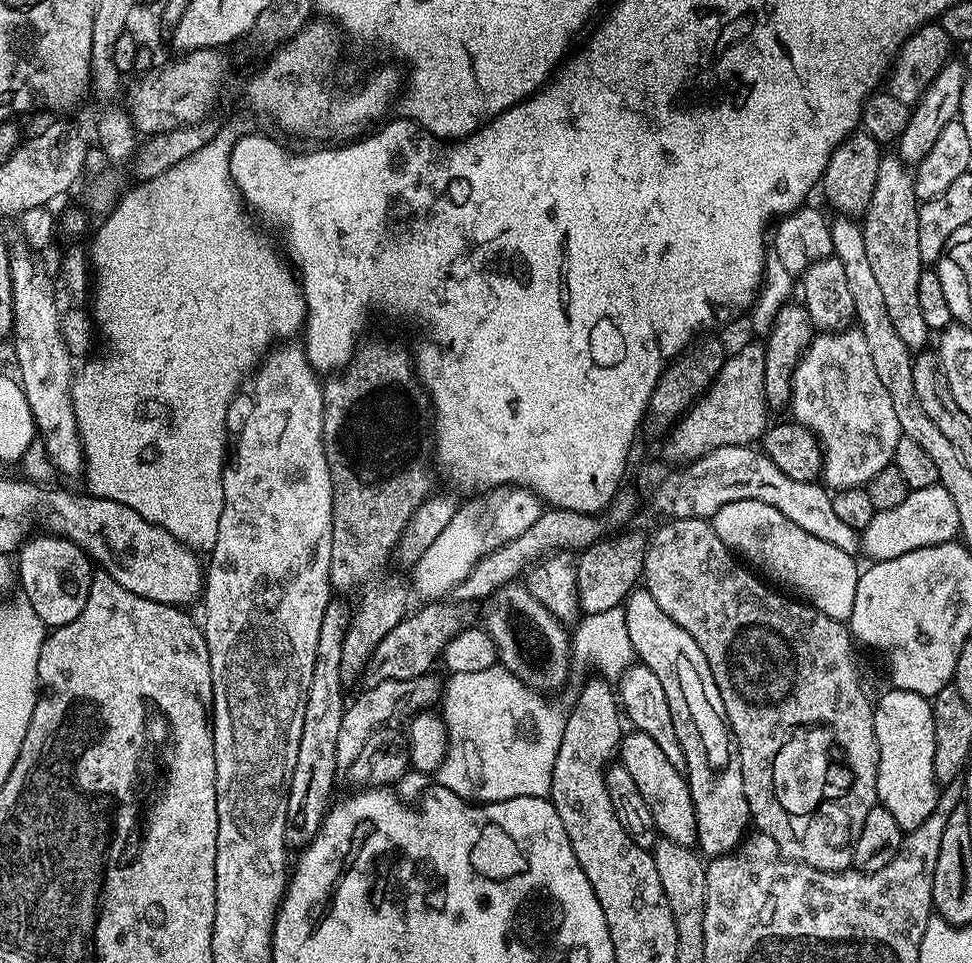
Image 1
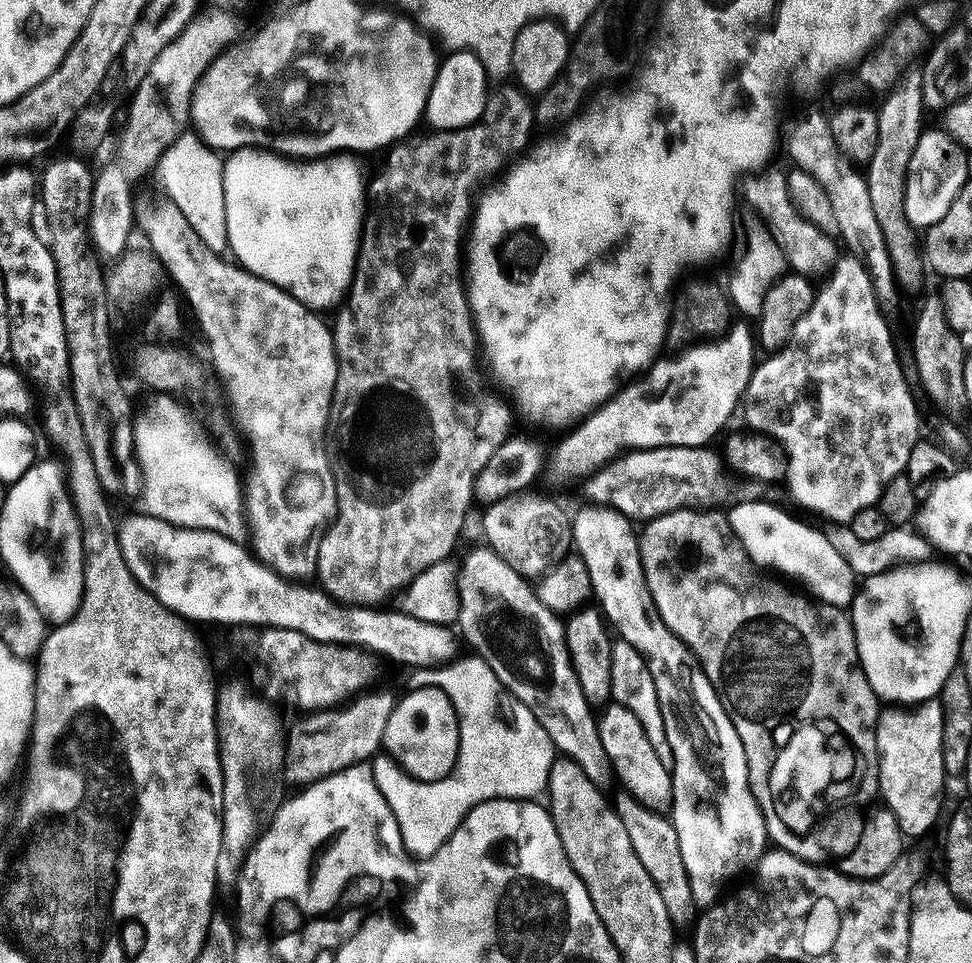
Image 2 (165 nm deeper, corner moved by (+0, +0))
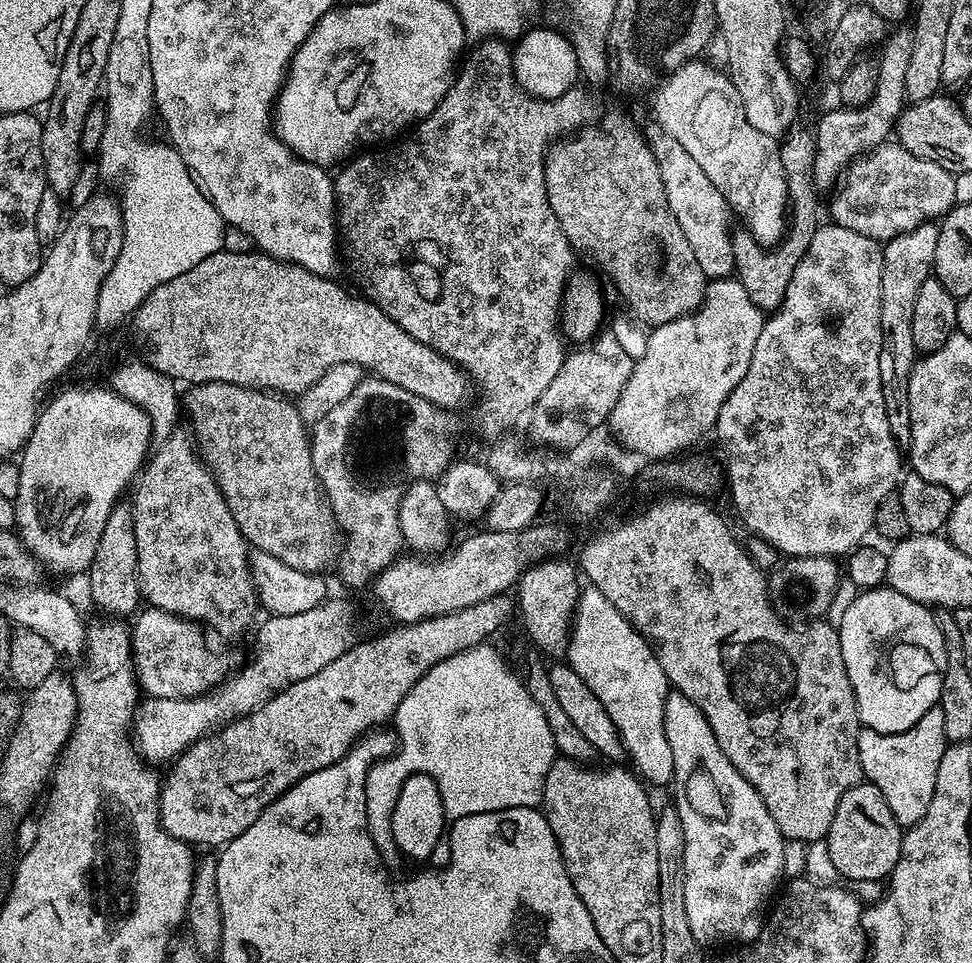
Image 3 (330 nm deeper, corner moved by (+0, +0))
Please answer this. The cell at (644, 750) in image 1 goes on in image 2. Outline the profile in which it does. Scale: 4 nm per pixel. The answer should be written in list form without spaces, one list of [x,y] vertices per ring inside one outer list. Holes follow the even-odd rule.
[[[612,702],[608,709],[598,716],[596,721],[598,737],[602,749],[608,758],[611,771],[621,780],[623,787],[635,797],[642,806],[664,814],[672,806],[672,774],[669,765],[658,759],[654,746],[650,746],[650,738],[646,738],[646,730],[642,730],[642,722],[626,710],[626,706]]]

